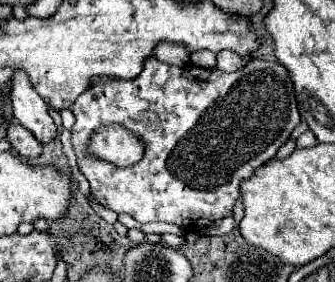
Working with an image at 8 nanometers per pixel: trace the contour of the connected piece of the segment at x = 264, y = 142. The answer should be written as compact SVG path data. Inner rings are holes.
M148 57L144 69L134 79L108 81L88 87L72 105L76 123L72 127L72 147L78 167L90 181L90 191L98 203L120 213L132 215L138 223L164 221L184 227L186 231L202 231L212 223L232 215L232 207L240 197L240 183L250 179L254 171L270 161L280 145L286 143L292 129L300 123L294 87L288 71L276 61L252 59L244 69L226 73L220 69L202 69L196 65L166 65ZM118 123L126 127L144 145L144 155L130 167L116 167L108 161L88 155L92 135L104 127Z

